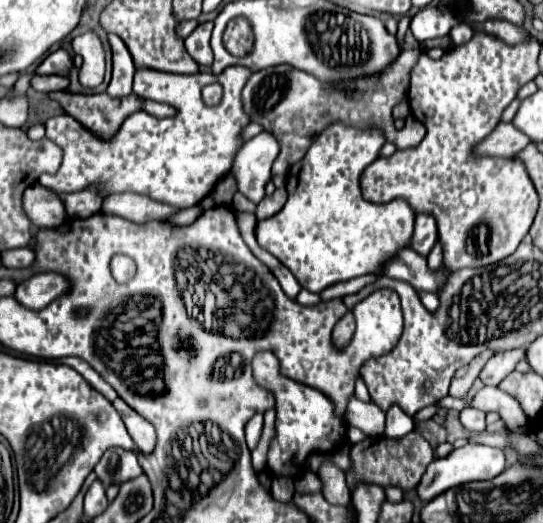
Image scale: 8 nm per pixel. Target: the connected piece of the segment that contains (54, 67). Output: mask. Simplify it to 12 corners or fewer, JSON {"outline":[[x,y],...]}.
{"outline":[[56,50],[38,66],[38,74],[68,76],[72,60]]}

